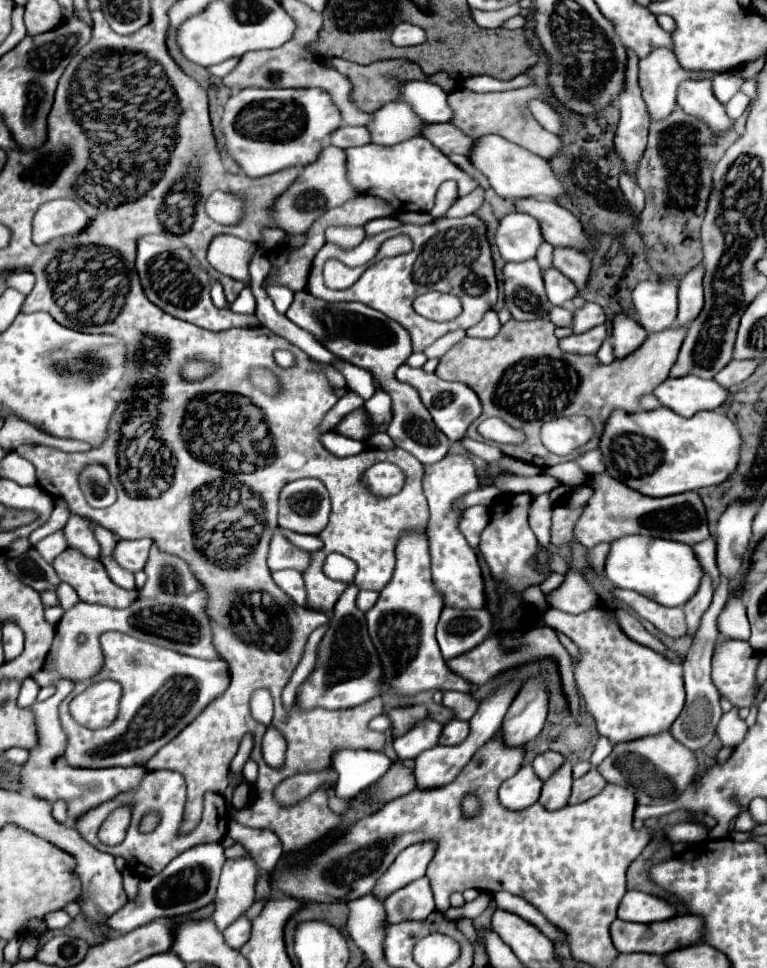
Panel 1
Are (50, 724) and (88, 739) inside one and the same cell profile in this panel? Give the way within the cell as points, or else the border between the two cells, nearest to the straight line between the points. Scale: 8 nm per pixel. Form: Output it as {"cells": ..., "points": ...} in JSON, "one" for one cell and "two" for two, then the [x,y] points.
{"cells":"two","points":[[74,683],[74,690],[60,705],[60,719],[68,738],[65,750],[66,761],[75,768],[88,769],[144,765]]}

